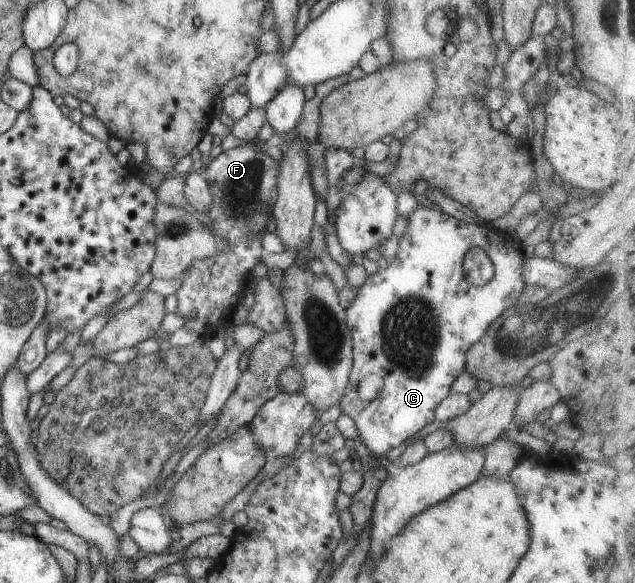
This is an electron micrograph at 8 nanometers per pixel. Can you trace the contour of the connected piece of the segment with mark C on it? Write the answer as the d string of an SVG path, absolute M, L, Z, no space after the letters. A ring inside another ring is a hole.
M417 204L416 208L406 215L406 226L403 234L397 241L397 256L387 260L387 267L384 269L377 269L375 272L365 278L365 282L358 288L354 300L350 306L345 310L345 322L350 330L350 337L352 342L352 363L349 369L347 382L345 383L343 394L340 398L340 412L345 414L353 420L355 428L358 432L358 438L373 456L385 456L385 453L392 447L401 447L408 436L413 436L415 432L421 430L423 426L429 424L434 420L435 407L441 402L442 398L448 395L451 383L457 378L458 374L464 372L464 358L467 349L481 338L485 329L489 326L492 320L495 320L503 310L513 306L517 303L517 297L521 294L521 289L524 286L522 279L522 264L525 258L522 256L522 244L512 234L507 231L497 231L491 229L487 223L482 225L466 224L463 221L458 221L454 217L448 216L440 211L438 206L425 207ZM471 247L479 247L485 251L485 254L492 259L494 264L494 273L489 282L480 287L470 285L463 276L461 263L462 254ZM367 374L375 374L383 380L383 387L380 394L372 401L363 401L357 396L357 382Z

